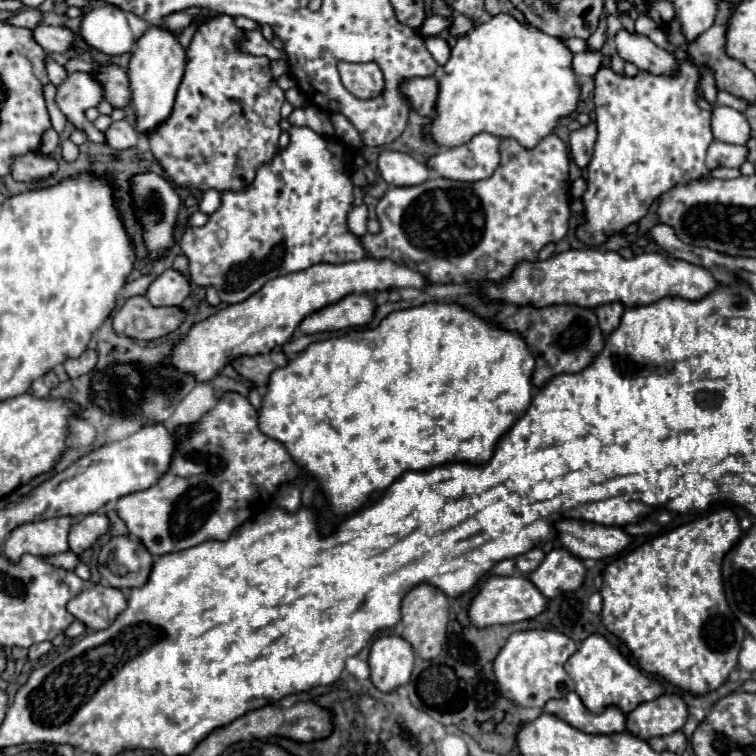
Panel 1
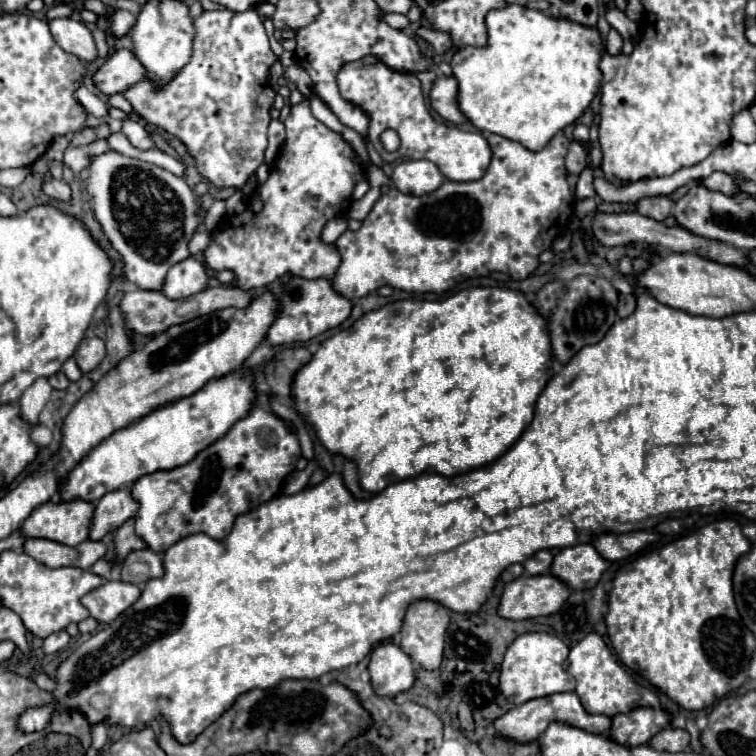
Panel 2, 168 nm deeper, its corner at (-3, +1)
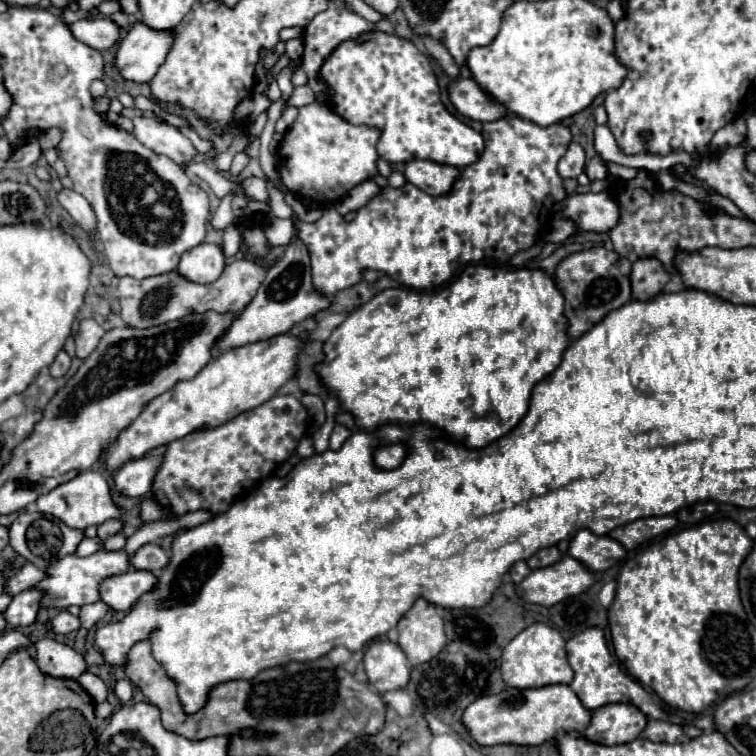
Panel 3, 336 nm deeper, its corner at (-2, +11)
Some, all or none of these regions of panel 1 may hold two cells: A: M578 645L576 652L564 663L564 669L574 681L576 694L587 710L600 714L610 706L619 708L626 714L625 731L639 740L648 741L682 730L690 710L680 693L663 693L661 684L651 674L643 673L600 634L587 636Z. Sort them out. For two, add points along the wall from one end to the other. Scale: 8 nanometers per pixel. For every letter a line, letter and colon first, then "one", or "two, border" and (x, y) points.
A: two, border (663, 694), (640, 703), (626, 714)

